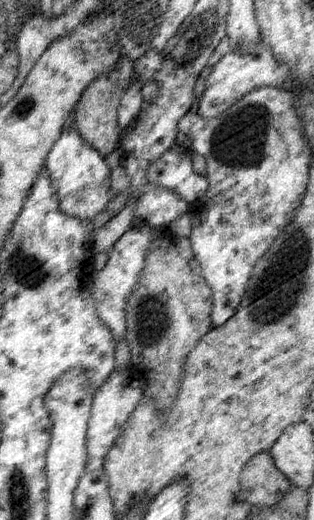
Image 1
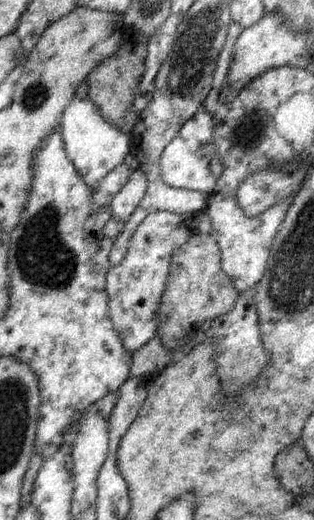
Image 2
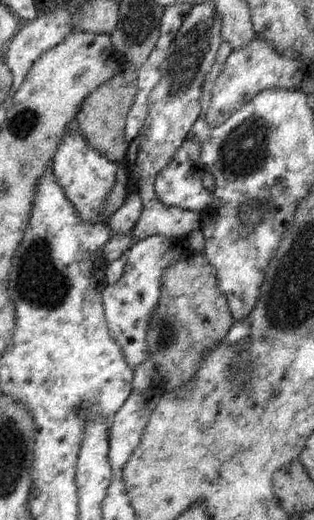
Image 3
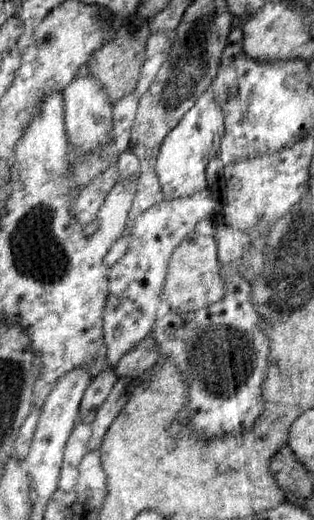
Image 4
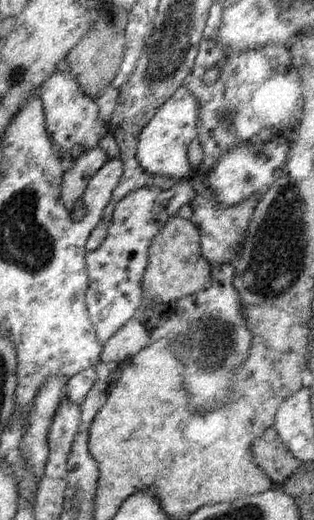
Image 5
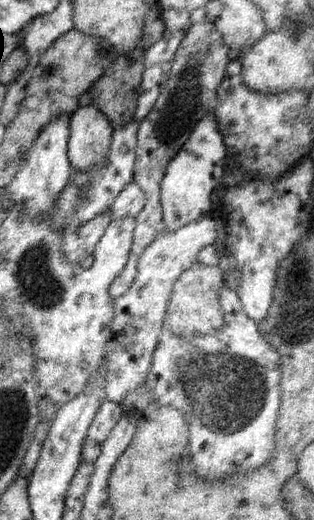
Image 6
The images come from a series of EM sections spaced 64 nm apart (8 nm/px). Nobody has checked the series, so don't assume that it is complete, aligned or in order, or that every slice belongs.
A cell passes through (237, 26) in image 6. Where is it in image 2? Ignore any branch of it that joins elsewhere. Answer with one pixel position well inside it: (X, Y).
(247, 4)

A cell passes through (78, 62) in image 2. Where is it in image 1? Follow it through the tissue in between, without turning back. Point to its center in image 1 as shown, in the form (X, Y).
(7, 154)

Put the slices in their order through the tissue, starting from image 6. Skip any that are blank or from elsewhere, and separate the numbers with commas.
6, 4, 5, 2, 3, 1

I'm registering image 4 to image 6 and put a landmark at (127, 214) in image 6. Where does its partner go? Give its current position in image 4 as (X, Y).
(123, 182)

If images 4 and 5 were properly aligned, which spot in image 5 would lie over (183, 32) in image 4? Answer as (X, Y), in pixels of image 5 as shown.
(161, 17)

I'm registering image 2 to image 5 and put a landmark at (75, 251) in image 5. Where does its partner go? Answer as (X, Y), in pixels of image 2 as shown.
(98, 270)

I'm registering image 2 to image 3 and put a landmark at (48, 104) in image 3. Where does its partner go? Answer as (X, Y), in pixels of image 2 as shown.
(57, 79)

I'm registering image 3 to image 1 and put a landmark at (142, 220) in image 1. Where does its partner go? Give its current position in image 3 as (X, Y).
(154, 231)

